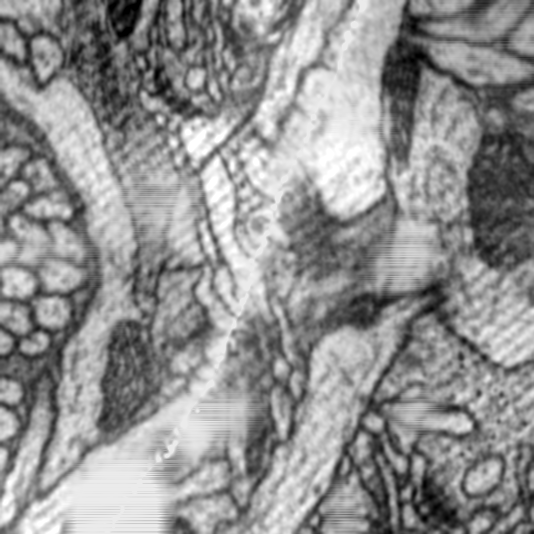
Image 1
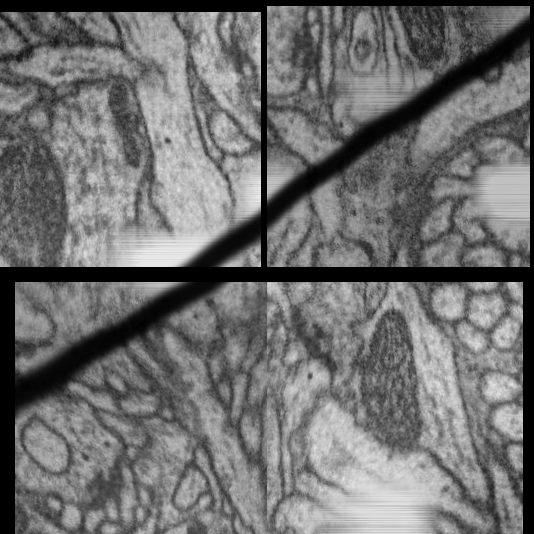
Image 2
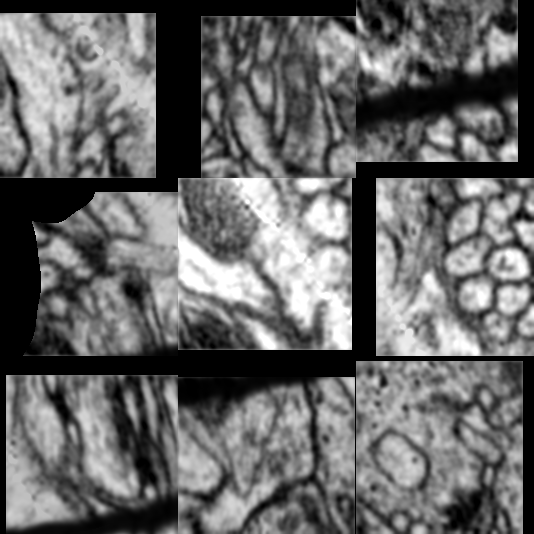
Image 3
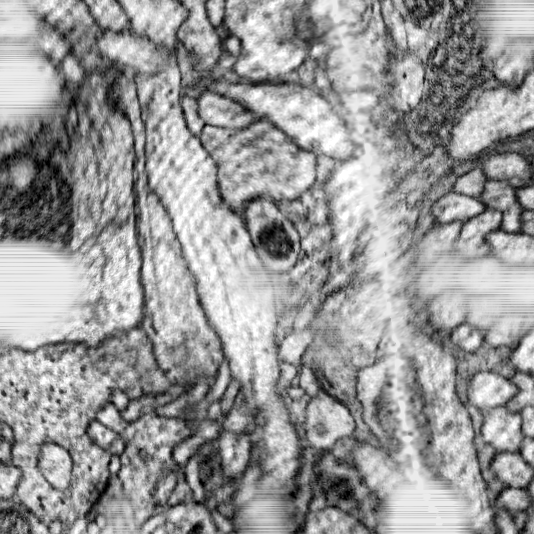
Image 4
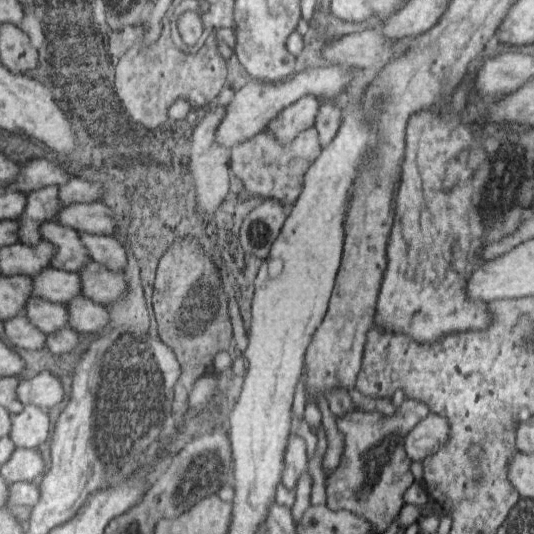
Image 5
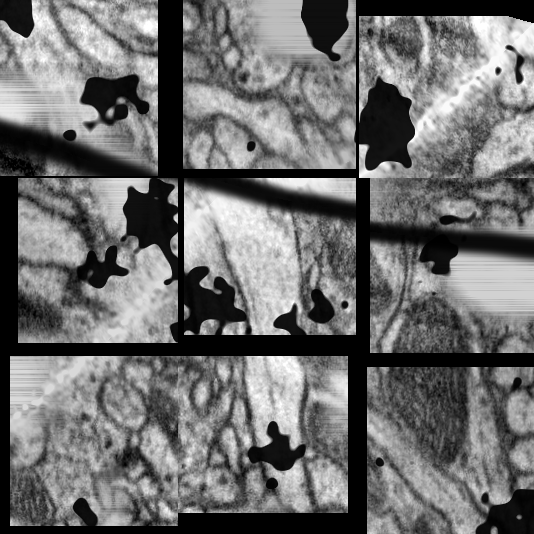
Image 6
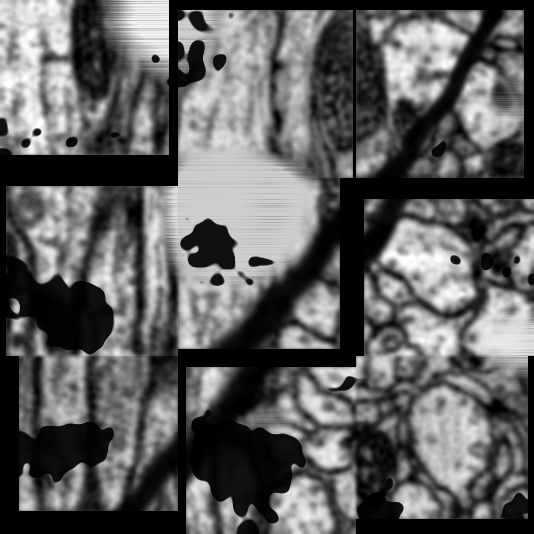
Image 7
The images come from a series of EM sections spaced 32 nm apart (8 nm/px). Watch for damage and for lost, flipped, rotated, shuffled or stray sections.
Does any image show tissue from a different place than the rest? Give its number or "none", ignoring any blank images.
7

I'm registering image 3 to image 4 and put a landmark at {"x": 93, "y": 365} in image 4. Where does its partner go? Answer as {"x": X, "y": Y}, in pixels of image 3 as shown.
{"x": 283, "y": 533}

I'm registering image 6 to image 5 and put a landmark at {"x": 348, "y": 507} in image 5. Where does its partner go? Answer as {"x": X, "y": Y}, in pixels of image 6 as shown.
{"x": 187, "y": 465}

